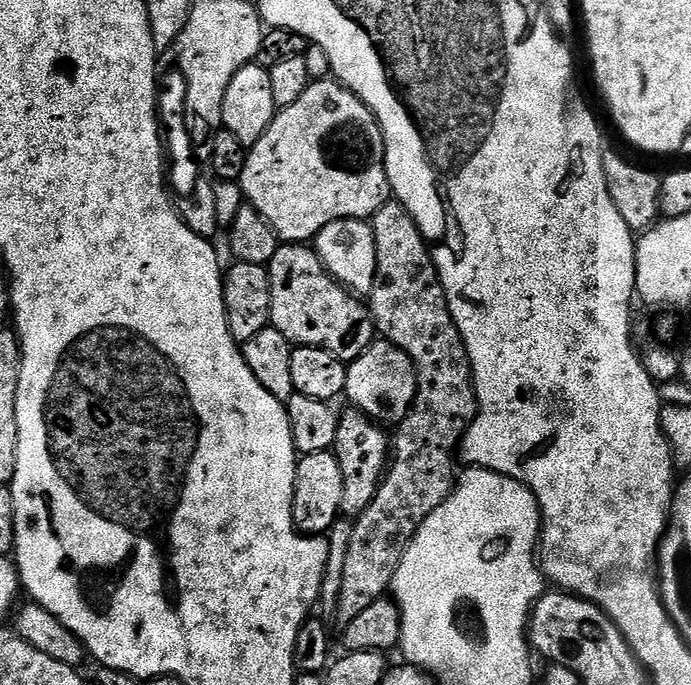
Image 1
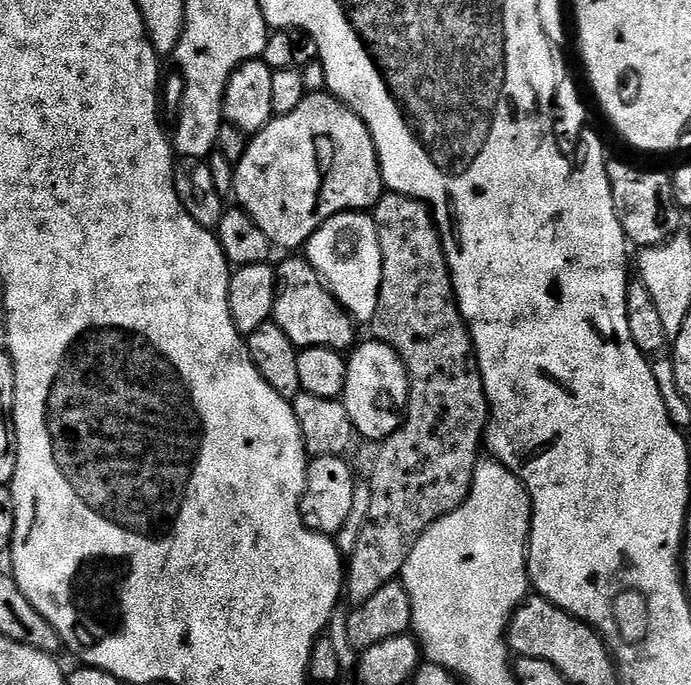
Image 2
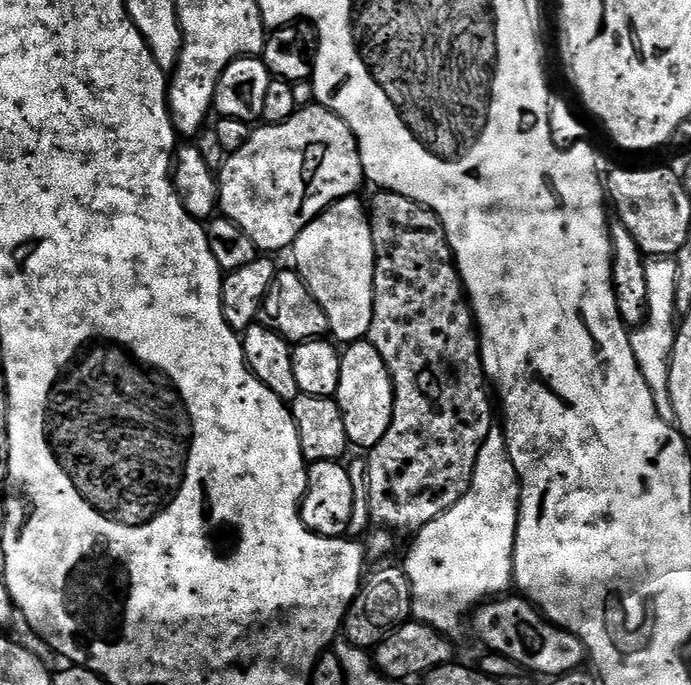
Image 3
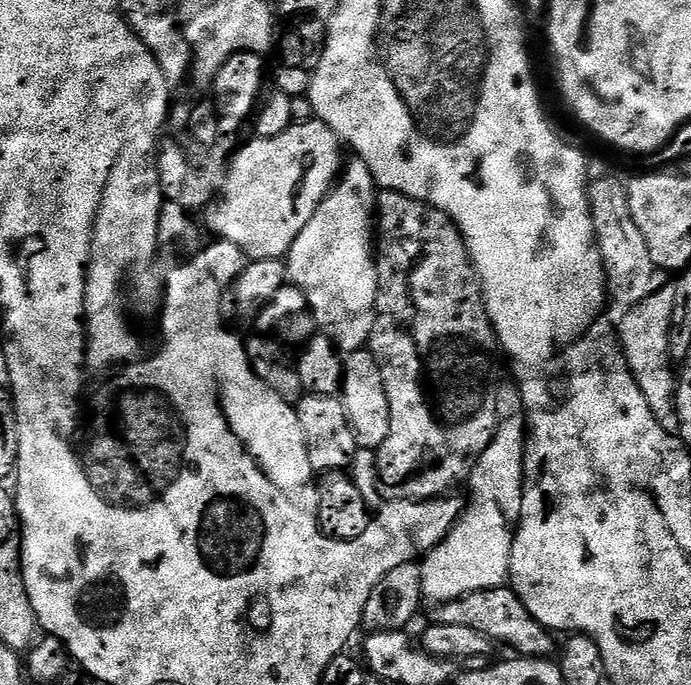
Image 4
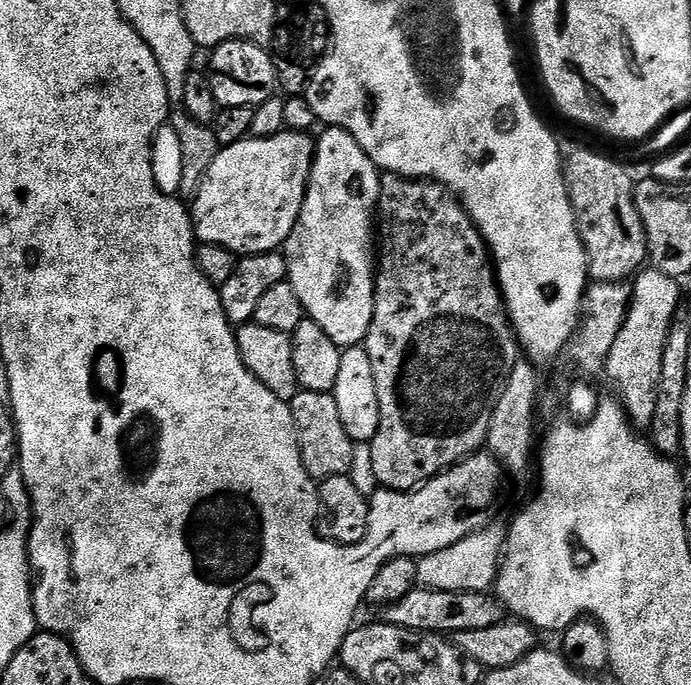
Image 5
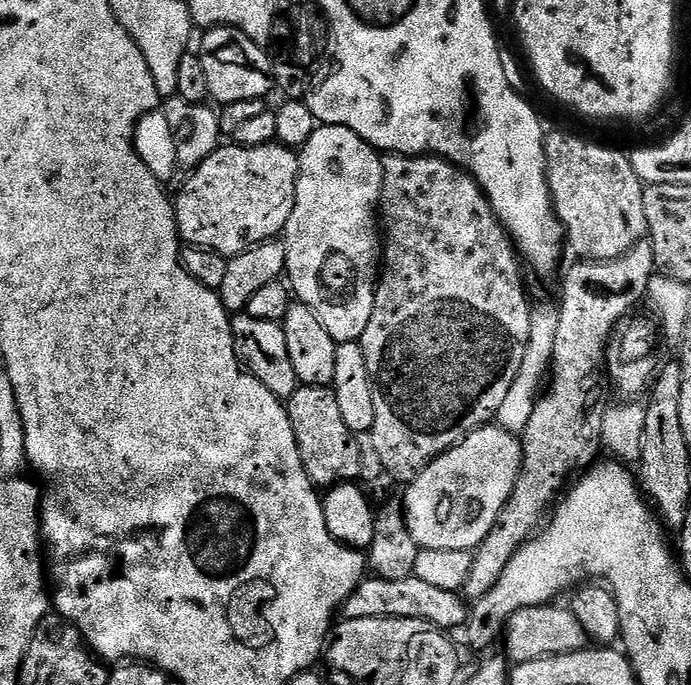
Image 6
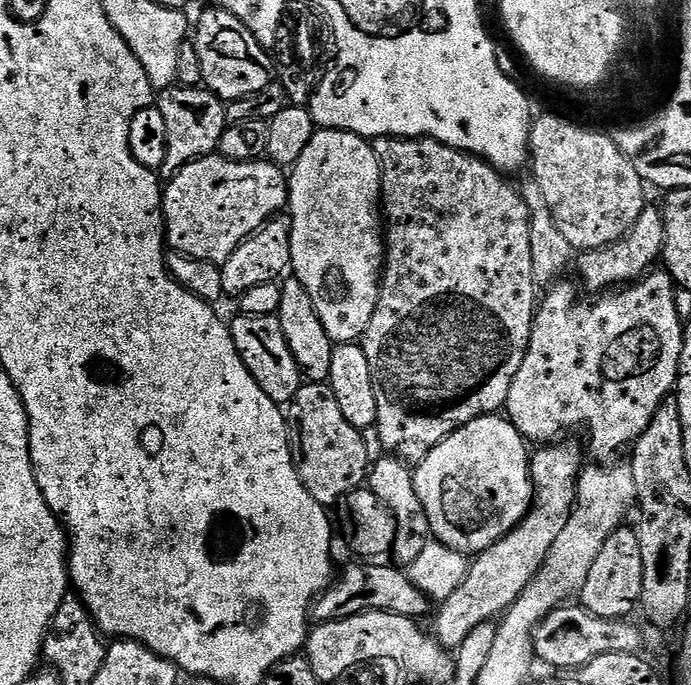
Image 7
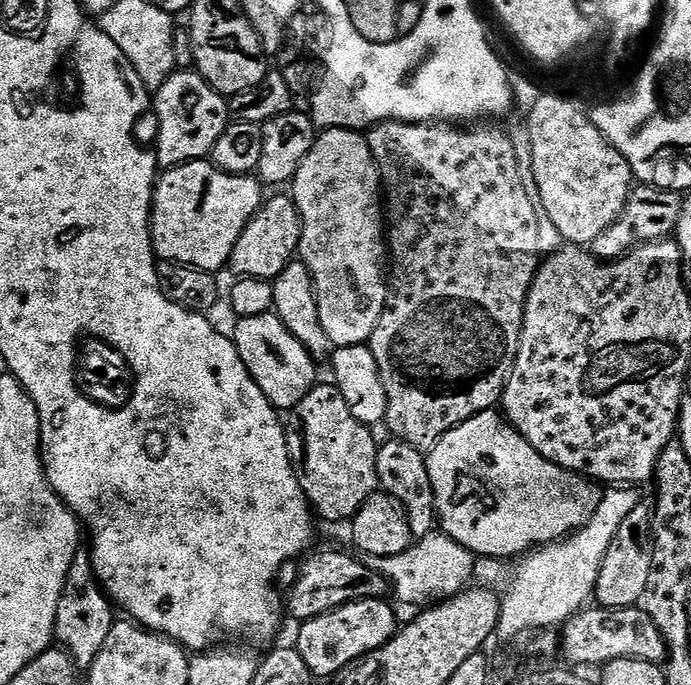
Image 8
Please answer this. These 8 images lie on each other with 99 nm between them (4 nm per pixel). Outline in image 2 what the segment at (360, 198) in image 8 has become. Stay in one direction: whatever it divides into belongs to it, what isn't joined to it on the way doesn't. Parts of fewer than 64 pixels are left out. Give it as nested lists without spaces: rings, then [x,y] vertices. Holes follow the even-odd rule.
[[[361,210],[330,218],[309,238],[306,259],[353,321],[360,326],[371,325],[378,310],[378,290],[382,286],[382,246],[378,246],[378,230],[371,215]]]

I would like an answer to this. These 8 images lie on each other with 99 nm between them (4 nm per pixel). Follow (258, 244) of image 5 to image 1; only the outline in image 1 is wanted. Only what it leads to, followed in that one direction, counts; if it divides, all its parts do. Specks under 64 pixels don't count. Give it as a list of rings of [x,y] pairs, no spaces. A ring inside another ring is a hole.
[[[335,78],[311,81],[308,89],[302,94],[302,98],[298,98],[298,102],[294,102],[294,106],[286,106],[277,111],[266,134],[262,134],[262,138],[258,138],[258,142],[247,149],[247,154],[246,166],[238,181],[240,189],[244,192],[244,199],[252,205],[254,210],[258,210],[258,214],[262,214],[262,218],[266,218],[268,225],[284,242],[315,241],[316,235],[335,220],[368,220],[390,199],[386,162],[384,161],[384,135],[380,129],[380,123],[377,122],[372,110],[366,106],[366,102],[362,102],[362,98],[358,98]]]

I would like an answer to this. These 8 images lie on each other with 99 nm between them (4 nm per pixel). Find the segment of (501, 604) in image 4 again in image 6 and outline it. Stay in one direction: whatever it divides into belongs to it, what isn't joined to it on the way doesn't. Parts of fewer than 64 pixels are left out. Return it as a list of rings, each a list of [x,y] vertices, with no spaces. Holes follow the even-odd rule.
[[[415,574],[403,580],[375,579],[366,578],[356,588],[355,594],[342,609],[344,620],[393,616],[399,620],[425,620],[441,630],[463,629],[468,623],[470,608],[459,591],[451,592],[442,590],[438,586],[430,586],[430,582],[422,582]]]

